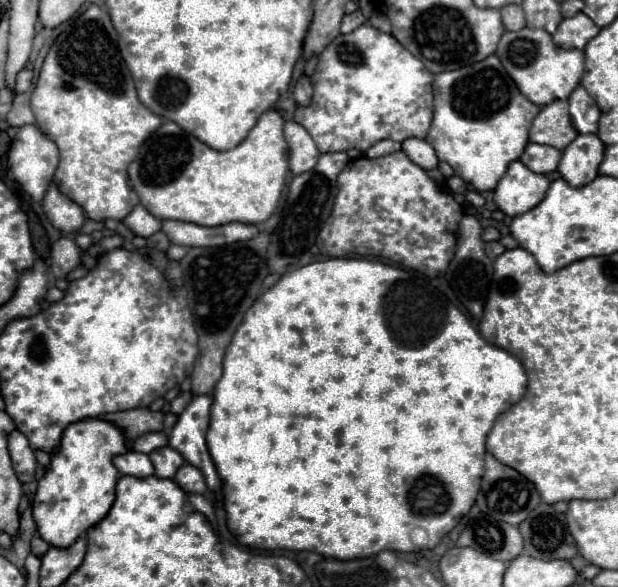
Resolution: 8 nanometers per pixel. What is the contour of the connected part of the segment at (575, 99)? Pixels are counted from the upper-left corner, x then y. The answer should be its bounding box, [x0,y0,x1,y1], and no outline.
[569,85,601,133]

